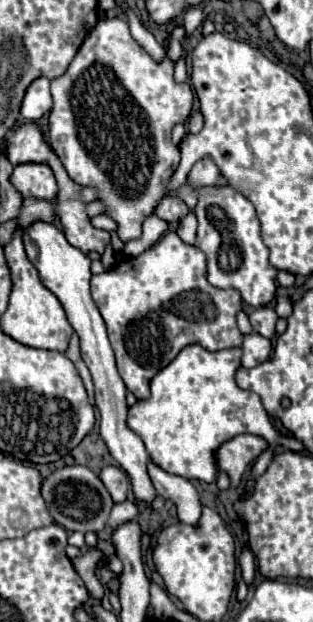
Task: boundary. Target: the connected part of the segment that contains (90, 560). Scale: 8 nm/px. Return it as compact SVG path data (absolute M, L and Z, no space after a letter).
M89 548L83 556L75 558L73 560L73 568L77 570L77 574L81 576L81 580L85 582L89 594L95 598L95 600L101 600L103 598L103 586L99 584L97 576L95 576L95 568L97 568L97 562L101 560L103 552L99 548Z

